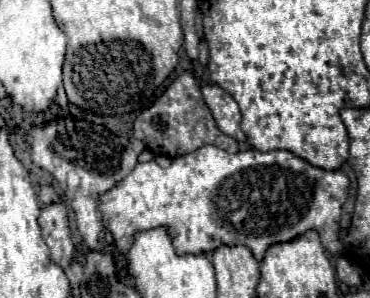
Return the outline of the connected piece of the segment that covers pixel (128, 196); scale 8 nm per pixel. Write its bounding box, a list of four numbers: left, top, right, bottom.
[99,145,349,273]

